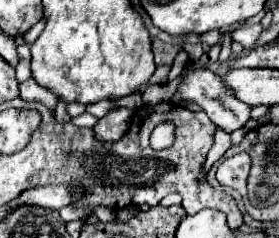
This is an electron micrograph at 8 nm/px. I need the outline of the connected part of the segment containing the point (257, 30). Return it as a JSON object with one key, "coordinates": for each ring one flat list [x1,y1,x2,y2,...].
{"coordinates":[[260,23,258,25,244,25,242,29,238,29,238,31,232,33,232,39,238,41,238,43,242,43,244,49,252,49,254,41,258,39,260,33,262,33,262,25]]}

